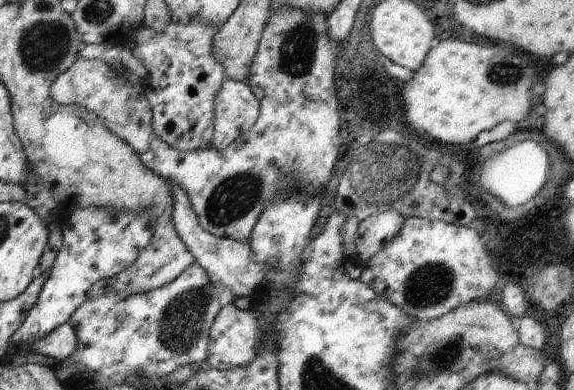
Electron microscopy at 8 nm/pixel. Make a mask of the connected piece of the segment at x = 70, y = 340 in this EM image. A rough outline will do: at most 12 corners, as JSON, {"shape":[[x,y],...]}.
{"shape":[[69,323],[55,328],[32,349],[59,361],[78,347]]}

